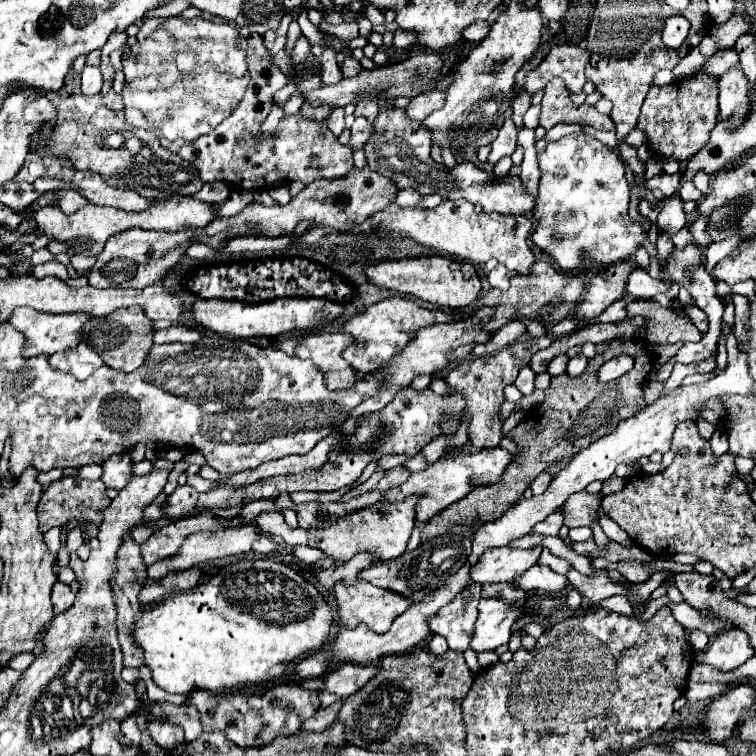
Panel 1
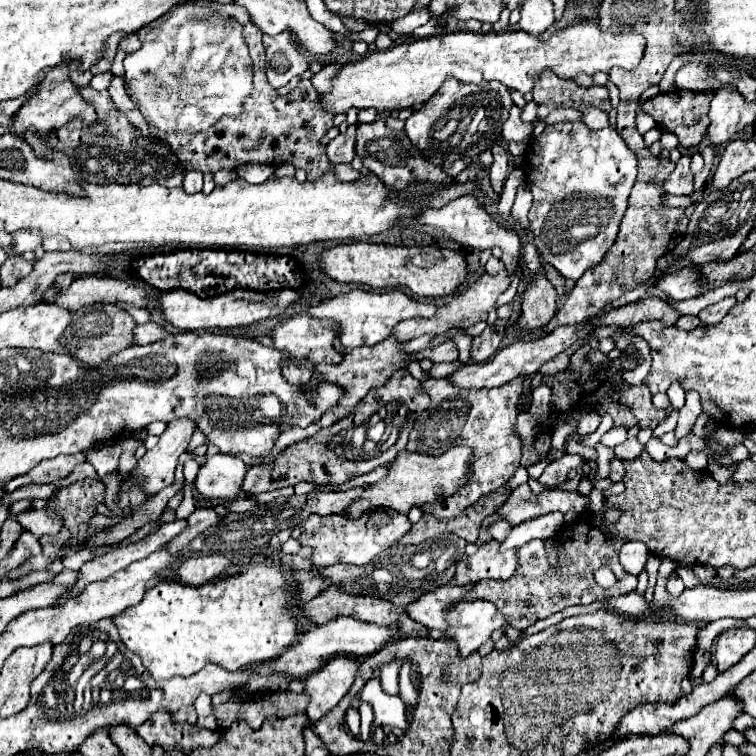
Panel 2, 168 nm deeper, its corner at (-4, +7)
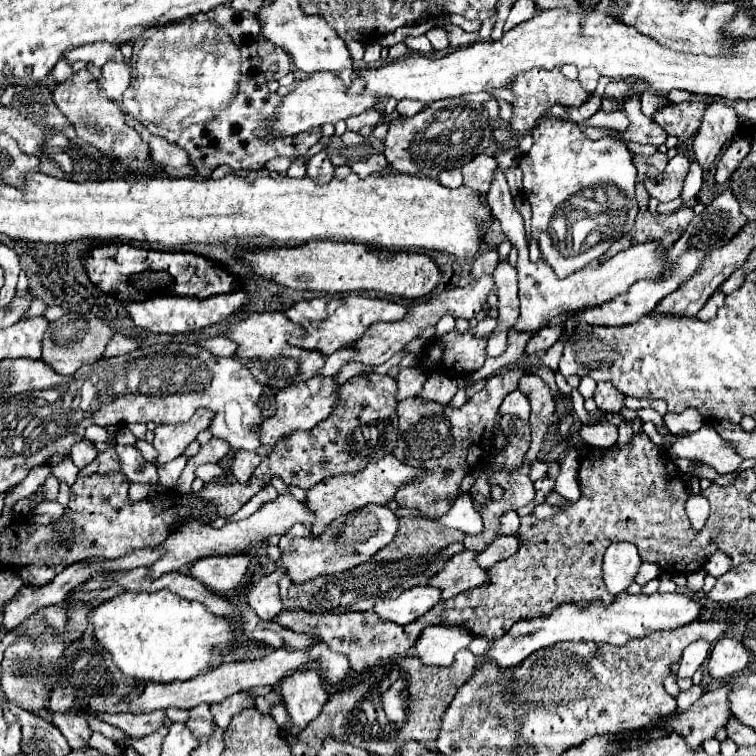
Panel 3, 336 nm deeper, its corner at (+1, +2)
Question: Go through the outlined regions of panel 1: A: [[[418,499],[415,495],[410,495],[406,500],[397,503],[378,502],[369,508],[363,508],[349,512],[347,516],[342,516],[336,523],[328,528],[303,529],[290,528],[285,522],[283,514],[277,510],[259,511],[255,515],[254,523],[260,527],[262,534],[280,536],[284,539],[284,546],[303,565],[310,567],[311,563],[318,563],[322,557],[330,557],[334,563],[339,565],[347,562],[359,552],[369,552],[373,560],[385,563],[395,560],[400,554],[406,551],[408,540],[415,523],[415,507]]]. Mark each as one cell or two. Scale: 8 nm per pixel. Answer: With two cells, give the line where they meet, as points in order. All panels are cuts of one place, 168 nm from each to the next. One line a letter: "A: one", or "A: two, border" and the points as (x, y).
A: two, border (288, 548), (297, 544), (305, 544), (316, 547), (325, 556)

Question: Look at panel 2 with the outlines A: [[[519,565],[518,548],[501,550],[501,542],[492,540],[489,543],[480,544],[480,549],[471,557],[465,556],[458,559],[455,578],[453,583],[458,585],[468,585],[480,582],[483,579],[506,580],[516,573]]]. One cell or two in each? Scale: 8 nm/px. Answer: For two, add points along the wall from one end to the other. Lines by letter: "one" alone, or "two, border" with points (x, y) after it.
A: one

